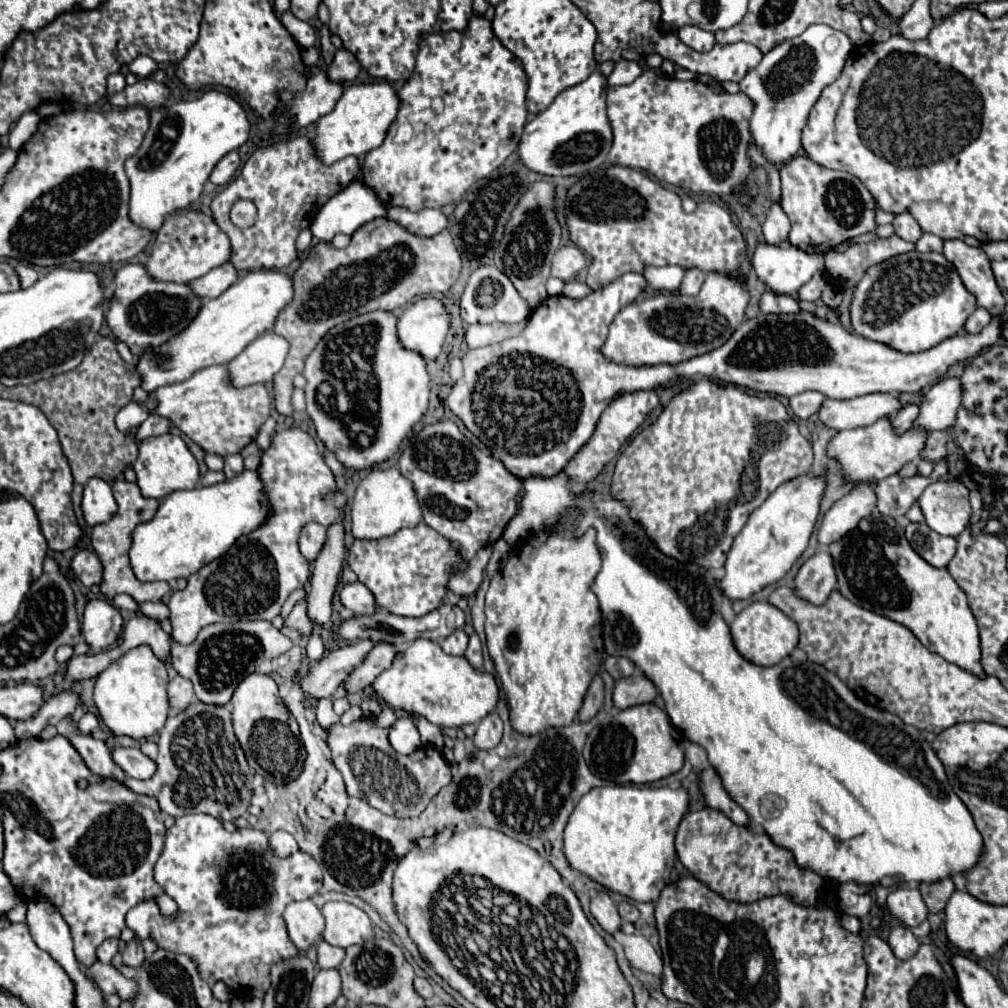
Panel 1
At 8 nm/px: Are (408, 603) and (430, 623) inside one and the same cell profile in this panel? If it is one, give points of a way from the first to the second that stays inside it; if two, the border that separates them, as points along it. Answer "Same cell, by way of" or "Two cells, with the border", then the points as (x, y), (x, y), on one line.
Two cells, with the border (378, 609), (385, 609), (387, 612), (397, 616), (418, 618), (429, 614), (433, 610), (437, 610), (444, 603)

